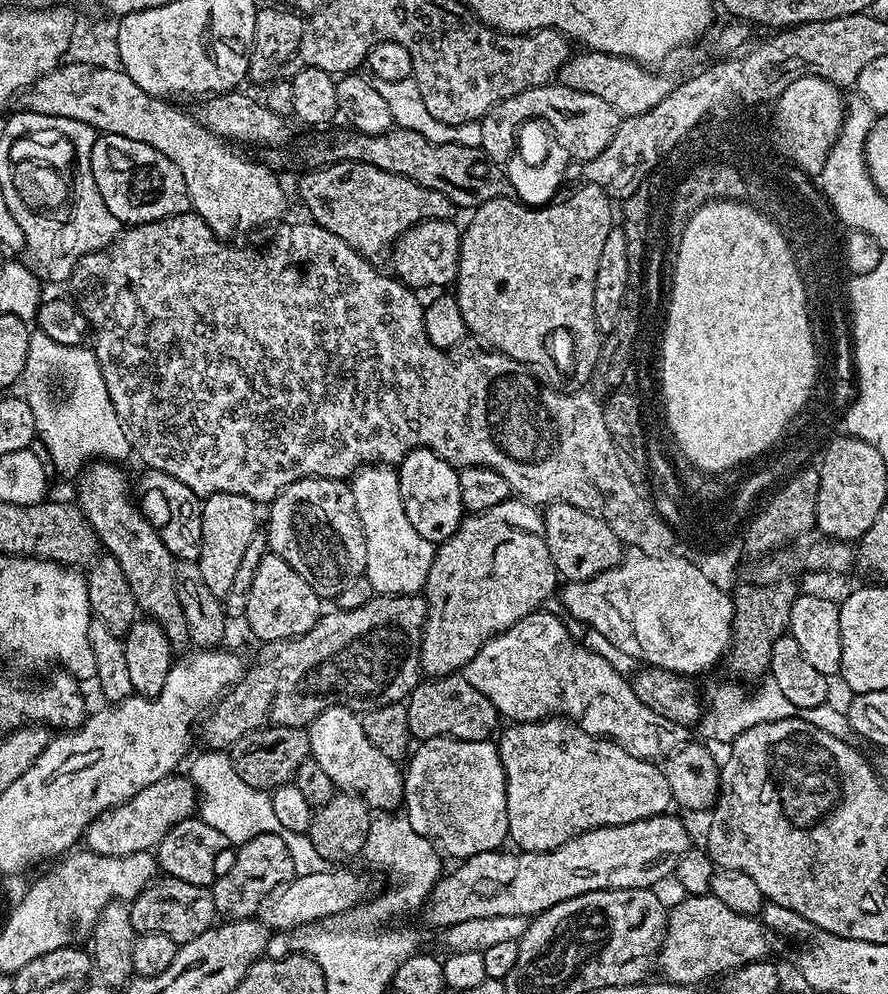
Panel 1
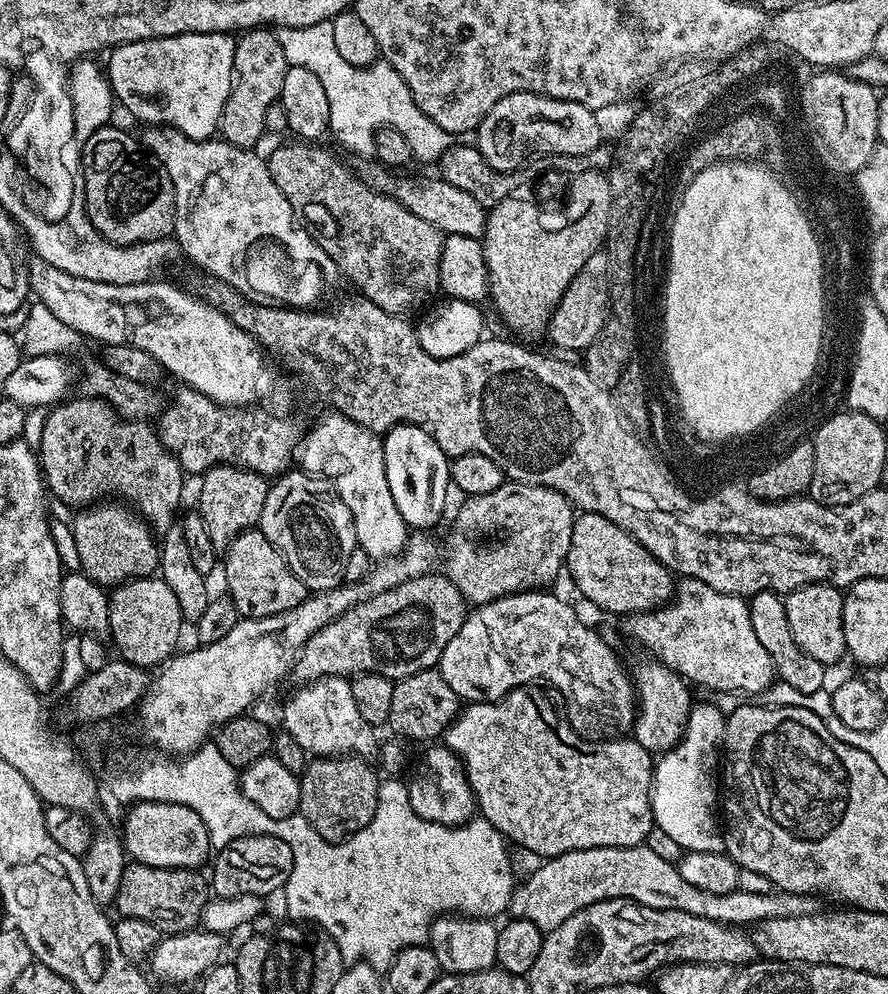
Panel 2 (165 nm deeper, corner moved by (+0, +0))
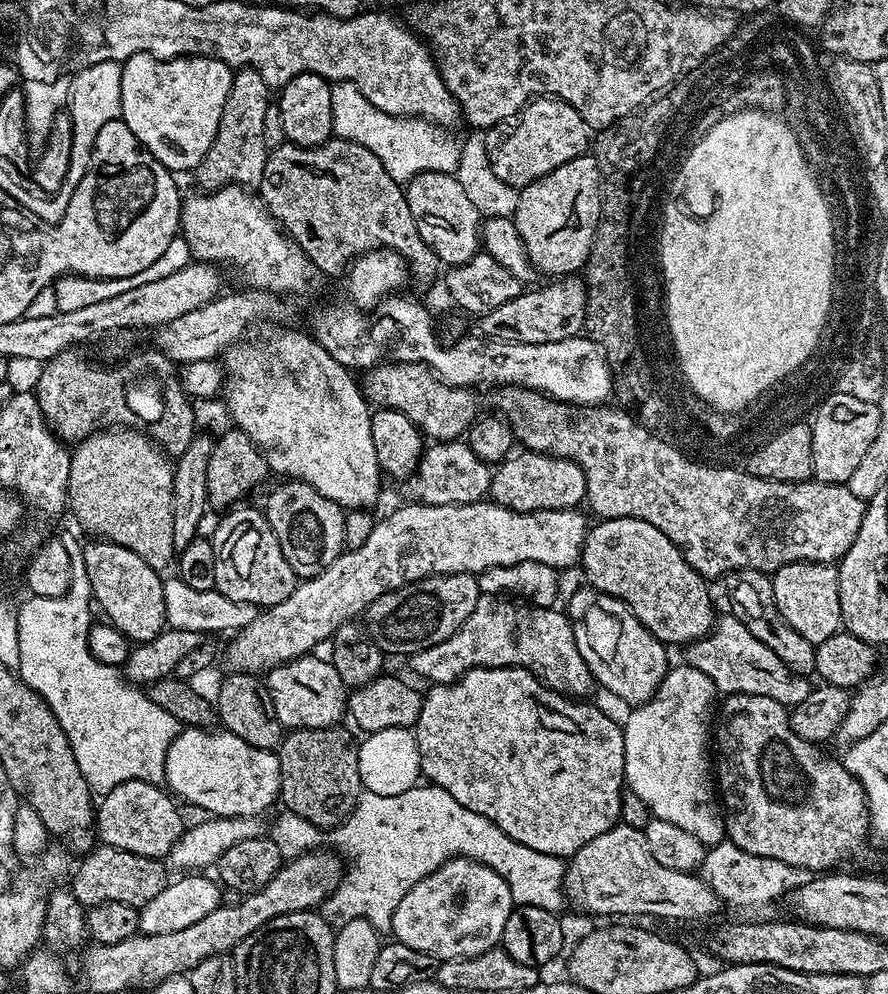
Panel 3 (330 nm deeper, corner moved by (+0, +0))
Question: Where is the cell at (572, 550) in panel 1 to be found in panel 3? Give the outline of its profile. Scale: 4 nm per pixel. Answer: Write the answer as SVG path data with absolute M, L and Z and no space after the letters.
M638 518L601 519L596 523L588 529L578 561L591 587L618 598L666 646L687 646L713 631L709 581L697 574L662 530Z

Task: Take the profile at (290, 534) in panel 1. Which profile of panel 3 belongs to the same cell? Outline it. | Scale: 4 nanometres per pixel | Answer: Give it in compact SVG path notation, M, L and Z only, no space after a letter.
M303 480L280 482L269 494L268 505L263 505L262 511L278 538L278 546L282 546L282 554L286 554L286 562L290 562L297 577L322 574L326 566L330 566L330 562L337 560L341 552L345 551L342 538L345 509L330 498L318 494L318 490Z

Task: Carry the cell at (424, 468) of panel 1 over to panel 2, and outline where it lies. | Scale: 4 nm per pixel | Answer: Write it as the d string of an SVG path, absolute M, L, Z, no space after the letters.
M398 424L385 432L384 461L386 462L386 482L394 497L398 514L412 530L432 530L444 516L450 493L450 457L441 450L438 442L425 428L416 424Z

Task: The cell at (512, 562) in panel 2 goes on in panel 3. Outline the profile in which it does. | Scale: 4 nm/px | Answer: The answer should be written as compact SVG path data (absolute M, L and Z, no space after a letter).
M527 450L518 452L509 455L507 460L501 460L499 464L495 465L492 473L492 484L488 488L491 503L500 504L503 508L509 508L515 512L541 512L542 510L554 510L555 508L580 508L585 503L588 494L588 483L586 482L586 474L580 464L561 456L549 456L542 452L529 452Z

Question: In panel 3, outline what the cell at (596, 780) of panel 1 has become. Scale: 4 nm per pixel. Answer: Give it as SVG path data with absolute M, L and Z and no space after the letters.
M472 668L462 674L452 684L434 684L423 693L424 701L418 722L414 726L417 738L418 753L421 754L421 770L425 781L435 787L446 790L454 802L462 802L466 810L474 810L474 814L482 814L482 818L490 818L498 830L502 830L514 842L522 842L522 846L530 846L530 850L538 850L542 854L571 858L586 842L594 842L598 834L606 834L620 820L620 807L626 791L624 782L624 729L615 724L606 713L580 698L569 698L562 692L554 692L542 683L534 673L526 668Z

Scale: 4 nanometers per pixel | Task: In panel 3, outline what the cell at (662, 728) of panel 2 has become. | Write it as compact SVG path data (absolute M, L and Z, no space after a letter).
M583 586L568 600L566 615L574 630L574 642L578 646L578 654L586 662L586 666L592 672L592 679L600 684L612 696L625 700L628 706L644 704L658 690L662 678L668 673L670 661L668 661L669 649L658 637L650 634L642 622L628 609L618 598L610 594L602 594L596 588Z

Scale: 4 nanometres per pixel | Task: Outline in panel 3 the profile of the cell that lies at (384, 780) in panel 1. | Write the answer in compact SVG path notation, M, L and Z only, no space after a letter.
M316 654L300 656L288 664L269 668L266 683L270 690L270 702L274 702L274 714L286 730L293 728L335 728L345 719L348 710L348 692L331 659L319 660Z

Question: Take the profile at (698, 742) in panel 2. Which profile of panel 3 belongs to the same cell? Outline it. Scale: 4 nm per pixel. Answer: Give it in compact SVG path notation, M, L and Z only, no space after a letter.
M684 662L681 663L681 668L676 668L676 666L669 667L668 673L662 678L662 682L655 694L646 703L635 705L629 711L632 713L629 714L628 721L623 721L622 724L624 729L624 782L627 791L638 794L638 798L642 798L642 802L646 802L649 813L655 819L662 822L670 822L674 826L678 826L678 830L686 830L686 834L694 834L694 838L701 840L705 846L719 844L726 836L724 812L722 811L721 801L718 799L717 785L714 783L714 764L710 759L710 733L714 728L714 705L717 703L716 699L718 700L718 693L714 682L710 682L710 678L706 678L706 674L702 674L702 670L694 670L687 662Z

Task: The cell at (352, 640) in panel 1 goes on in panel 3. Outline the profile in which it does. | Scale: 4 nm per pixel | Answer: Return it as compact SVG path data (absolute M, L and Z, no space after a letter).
M455 572L445 576L427 576L409 584L403 584L398 590L382 594L371 604L366 613L366 627L373 642L381 652L392 656L410 658L418 650L426 650L430 646L438 646L438 642L446 642L450 634L454 634L470 618L474 606L478 606L478 598L482 595L477 577L471 572Z

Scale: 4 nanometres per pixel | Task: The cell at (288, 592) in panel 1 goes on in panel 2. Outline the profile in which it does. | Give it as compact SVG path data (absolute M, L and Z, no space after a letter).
M259 530L240 532L222 556L227 595L234 602L241 617L257 620L286 610L294 610L310 595L310 589L290 570L282 554Z

